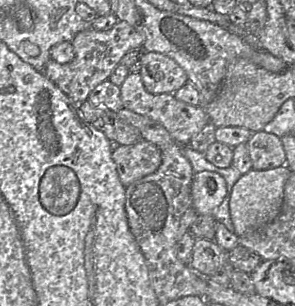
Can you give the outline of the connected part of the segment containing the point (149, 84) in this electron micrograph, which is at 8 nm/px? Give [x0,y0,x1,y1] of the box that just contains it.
[139,51,188,94]

